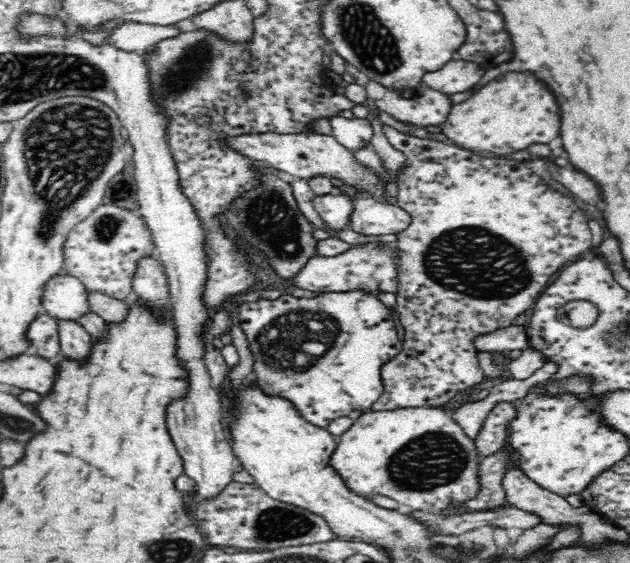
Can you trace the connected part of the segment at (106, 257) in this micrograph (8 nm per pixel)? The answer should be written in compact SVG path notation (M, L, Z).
M102 204L87 219L77 223L66 238L64 274L81 281L88 291L127 301L132 297L133 278L140 259L156 256L150 228L137 212L114 204Z

